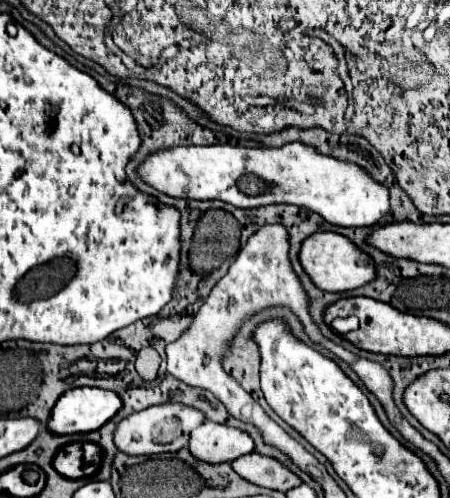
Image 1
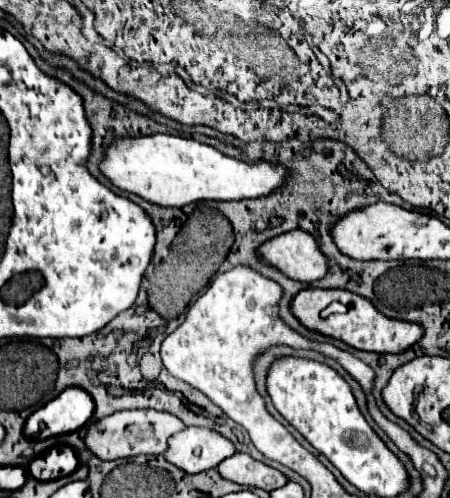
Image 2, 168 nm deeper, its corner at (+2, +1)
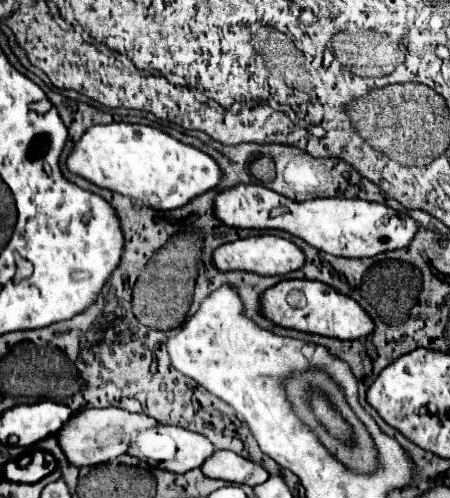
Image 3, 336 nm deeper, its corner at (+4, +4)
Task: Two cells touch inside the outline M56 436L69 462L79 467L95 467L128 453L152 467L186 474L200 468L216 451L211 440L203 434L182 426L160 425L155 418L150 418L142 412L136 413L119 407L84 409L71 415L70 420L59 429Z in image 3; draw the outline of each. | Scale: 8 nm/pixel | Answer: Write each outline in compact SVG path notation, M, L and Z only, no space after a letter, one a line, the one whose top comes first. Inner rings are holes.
M119 407L84 409L71 415L63 428L59 429L58 442L71 464L79 467L95 467L98 464L114 461L131 447L132 439L138 432L160 426L155 418L142 412L132 412Z
M160 425L138 432L128 448L128 454L144 460L152 467L176 474L186 474L200 468L215 451L214 444L203 434L174 425Z

